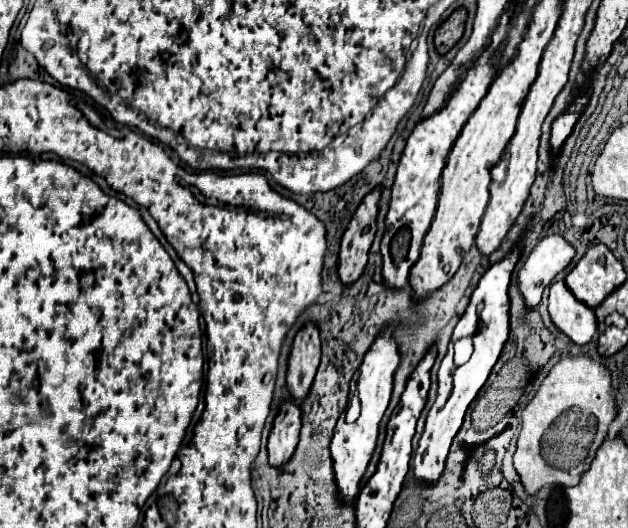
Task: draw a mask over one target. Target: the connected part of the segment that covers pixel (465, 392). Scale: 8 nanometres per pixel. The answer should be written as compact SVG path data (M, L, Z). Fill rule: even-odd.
M518 241L506 255L504 259L500 259L498 263L494 263L478 281L470 303L466 307L466 313L462 315L462 319L458 321L452 339L462 339L462 337L472 337L472 345L474 345L474 353L472 357L454 369L454 373L450 375L450 369L446 371L446 361L444 367L440 369L438 375L438 399L434 403L434 407L428 413L426 419L426 429L422 433L416 457L414 457L414 475L416 479L422 479L426 483L434 483L438 481L442 469L444 469L444 461L450 449L452 439L456 437L456 433L460 431L460 425L464 421L466 409L472 403L472 399L478 395L478 391L482 389L482 385L486 383L494 363L498 361L504 343L508 341L508 333L510 333L510 277L514 271L514 265L518 261L522 253L522 241ZM488 277L488 283L486 283Z

